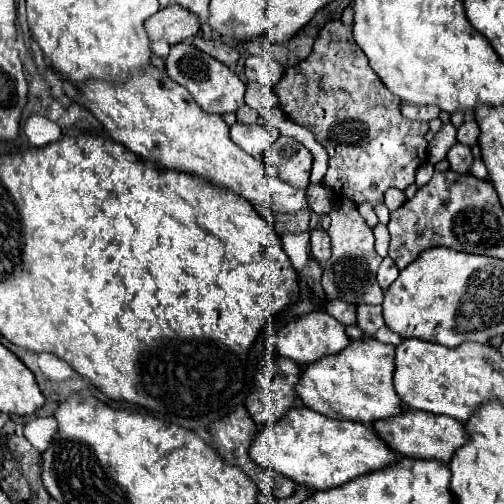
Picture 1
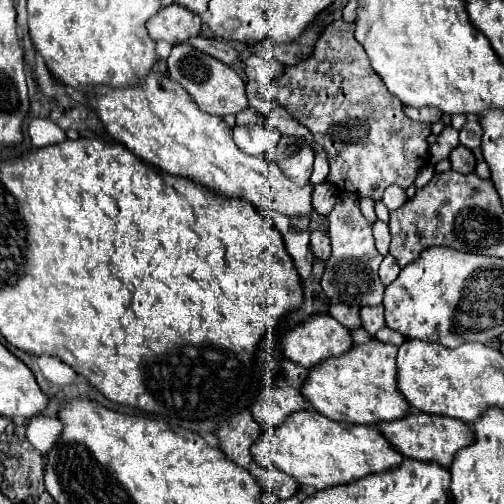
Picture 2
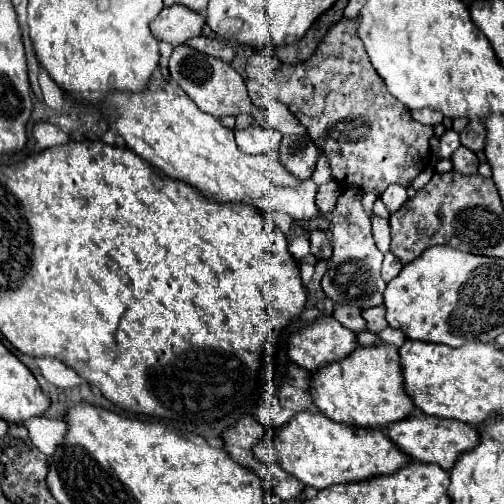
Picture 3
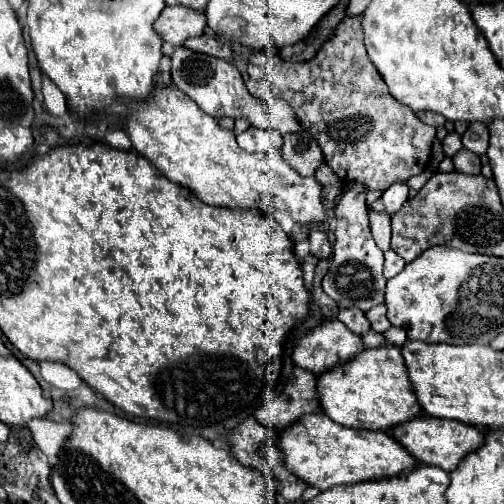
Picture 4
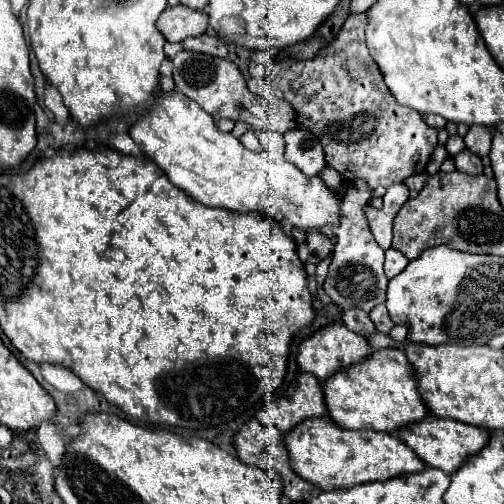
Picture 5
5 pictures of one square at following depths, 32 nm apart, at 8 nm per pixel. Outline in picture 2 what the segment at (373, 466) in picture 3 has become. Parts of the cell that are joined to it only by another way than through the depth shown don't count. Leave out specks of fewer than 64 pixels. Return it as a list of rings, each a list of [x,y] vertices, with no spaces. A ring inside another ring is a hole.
[[[300,410],[296,414],[292,412],[284,424],[266,428],[262,436],[252,444],[250,452],[252,458],[262,466],[276,468],[292,476],[298,484],[308,484],[316,490],[348,484],[368,474],[386,472],[400,466],[404,460],[404,456],[388,444],[376,426],[336,422],[314,410]]]

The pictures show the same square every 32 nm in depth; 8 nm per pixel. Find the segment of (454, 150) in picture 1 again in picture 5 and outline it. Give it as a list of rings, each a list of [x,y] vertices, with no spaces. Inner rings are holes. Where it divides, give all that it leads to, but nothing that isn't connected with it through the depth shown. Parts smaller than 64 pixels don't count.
[[[462,150],[462,152],[458,152],[452,160],[454,160],[458,172],[470,174],[470,176],[478,176],[478,174],[482,174],[482,160],[480,160],[474,152],[470,152],[470,150]]]

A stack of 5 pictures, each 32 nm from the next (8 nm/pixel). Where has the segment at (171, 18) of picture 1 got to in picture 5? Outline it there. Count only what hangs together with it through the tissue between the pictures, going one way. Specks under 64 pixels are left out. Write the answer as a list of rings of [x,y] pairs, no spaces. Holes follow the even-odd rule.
[[[168,6],[158,22],[158,30],[168,42],[184,42],[190,36],[200,36],[204,34],[208,26],[208,16],[202,10],[192,10],[188,6]]]

